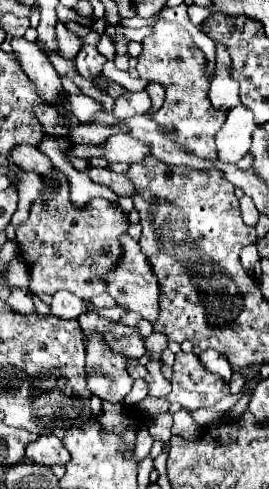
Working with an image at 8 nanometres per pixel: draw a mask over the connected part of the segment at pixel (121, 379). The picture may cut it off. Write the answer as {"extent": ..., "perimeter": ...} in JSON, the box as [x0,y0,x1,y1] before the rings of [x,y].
{"extent":[85,337,133,401],"perimeter":[[[101,337],[85,341],[87,347],[87,387],[101,401],[123,401],[131,391],[133,379],[127,375],[127,359],[113,353]]]}

